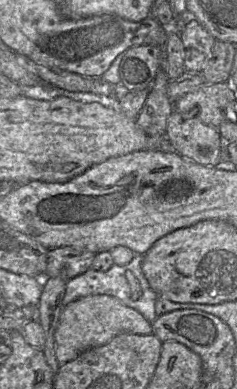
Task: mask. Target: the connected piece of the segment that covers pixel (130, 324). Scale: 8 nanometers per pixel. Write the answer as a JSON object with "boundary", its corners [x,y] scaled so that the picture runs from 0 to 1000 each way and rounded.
{"boundary":[[[380,758],[287,779],[266,789],[232,851],[236,907],[253,941],[321,923],[376,895],[451,884],[515,856],[641,859],[641,830],[620,825],[578,797],[460,758]]]}

